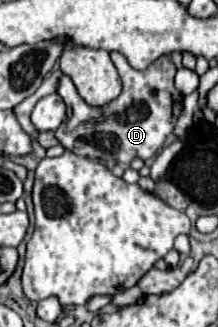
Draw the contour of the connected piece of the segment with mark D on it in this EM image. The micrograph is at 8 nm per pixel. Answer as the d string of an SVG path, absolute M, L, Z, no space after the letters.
M112 51L110 59L119 72L122 93L118 99L114 99L112 103L100 109L88 107L84 99L78 95L70 77L62 75L58 85L58 95L64 97L64 103L68 107L68 117L60 125L60 129L56 129L56 137L60 137L60 143L68 151L80 157L100 159L104 163L122 163L122 165L130 165L130 161L136 157L148 161L164 147L166 137L174 131L174 101L180 101L180 93L174 87L176 67L170 55L158 57L144 71L138 71L132 65L128 65L122 53Z

